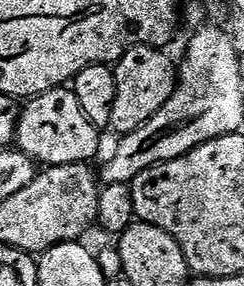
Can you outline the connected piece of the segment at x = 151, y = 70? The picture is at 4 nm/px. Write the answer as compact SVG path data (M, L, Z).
M155 45L131 47L119 58L113 67L117 81L117 101L113 101L113 117L110 130L116 131L116 136L122 137L133 133L145 121L149 121L169 101L175 92L177 82L177 67L169 56Z

